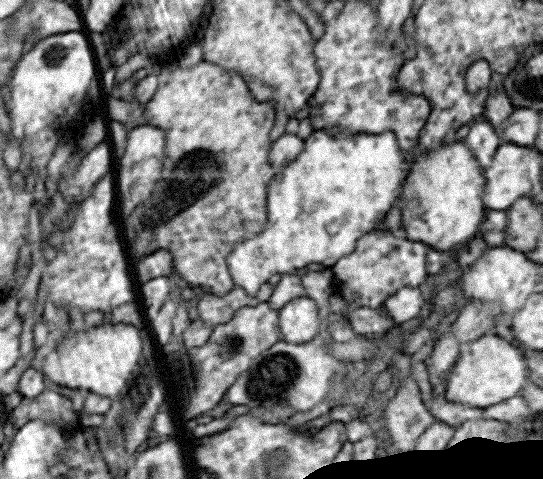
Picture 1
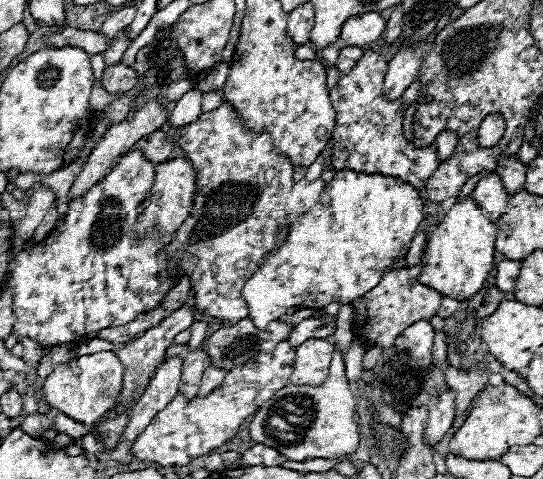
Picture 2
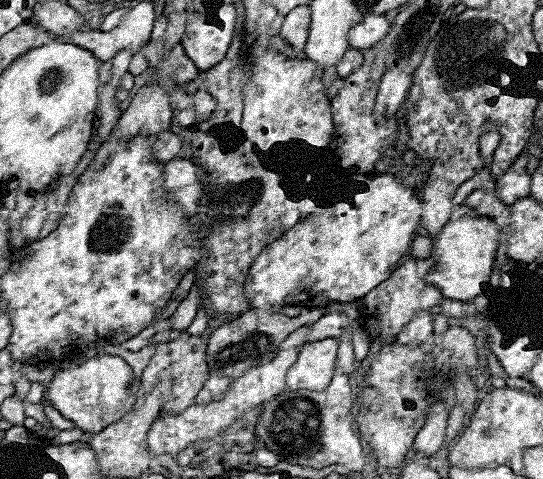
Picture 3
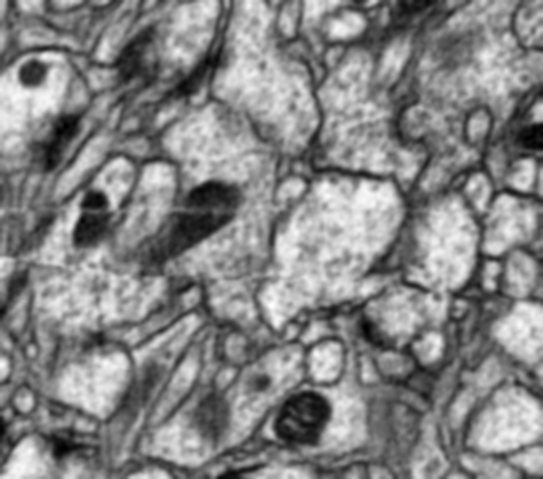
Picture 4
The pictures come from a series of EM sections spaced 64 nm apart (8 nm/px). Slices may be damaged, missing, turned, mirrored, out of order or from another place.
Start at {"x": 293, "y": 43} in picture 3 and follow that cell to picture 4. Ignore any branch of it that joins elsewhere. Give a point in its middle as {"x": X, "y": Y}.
{"x": 290, "y": 14}

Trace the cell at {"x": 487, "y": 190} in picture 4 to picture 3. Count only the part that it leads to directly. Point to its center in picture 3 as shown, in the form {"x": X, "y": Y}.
{"x": 483, "y": 205}

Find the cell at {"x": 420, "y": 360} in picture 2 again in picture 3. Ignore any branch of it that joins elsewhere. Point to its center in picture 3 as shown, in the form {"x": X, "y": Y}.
{"x": 419, "y": 328}

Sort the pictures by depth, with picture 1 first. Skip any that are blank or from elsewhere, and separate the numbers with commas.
1, 4, 2, 3

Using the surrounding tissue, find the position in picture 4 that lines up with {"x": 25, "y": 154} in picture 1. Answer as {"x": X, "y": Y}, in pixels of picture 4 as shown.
{"x": 3, "y": 169}

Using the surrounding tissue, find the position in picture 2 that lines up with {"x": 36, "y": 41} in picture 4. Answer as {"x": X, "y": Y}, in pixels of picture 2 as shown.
{"x": 50, "y": 41}

